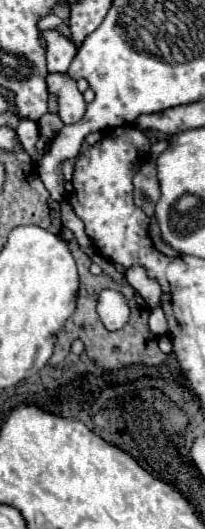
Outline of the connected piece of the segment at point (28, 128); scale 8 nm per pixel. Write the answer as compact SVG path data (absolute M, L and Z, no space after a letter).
M22 118L22 120L20 120L20 126L16 128L16 132L18 132L18 140L22 142L26 154L38 164L40 158L42 158L42 156L38 154L38 150L36 150L36 140L38 140L38 136L40 136L40 132L38 132L38 124L32 122L32 120Z

